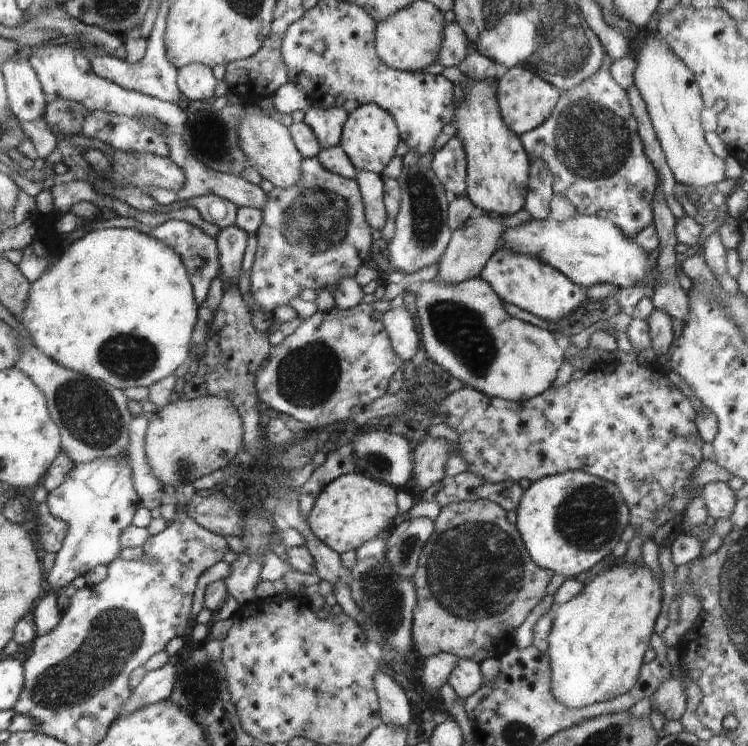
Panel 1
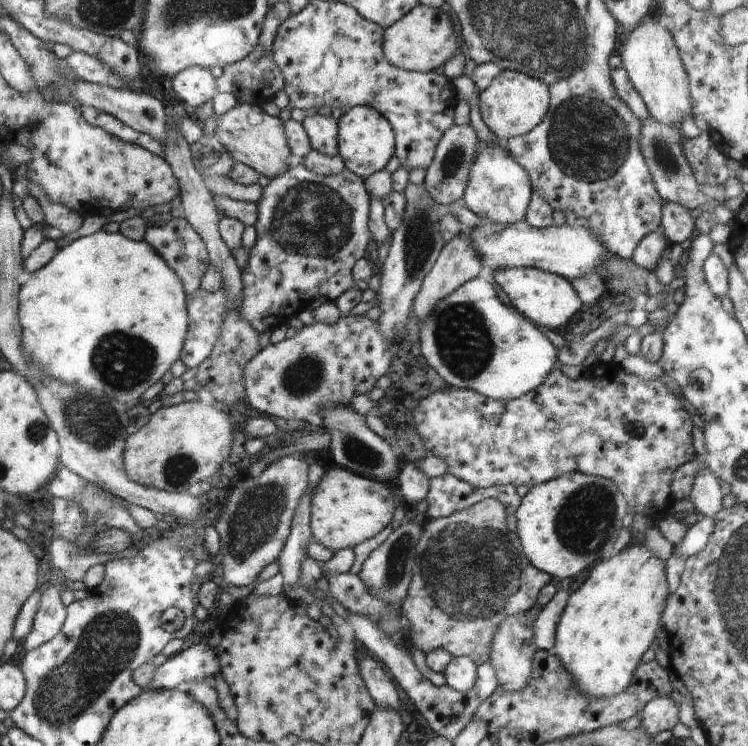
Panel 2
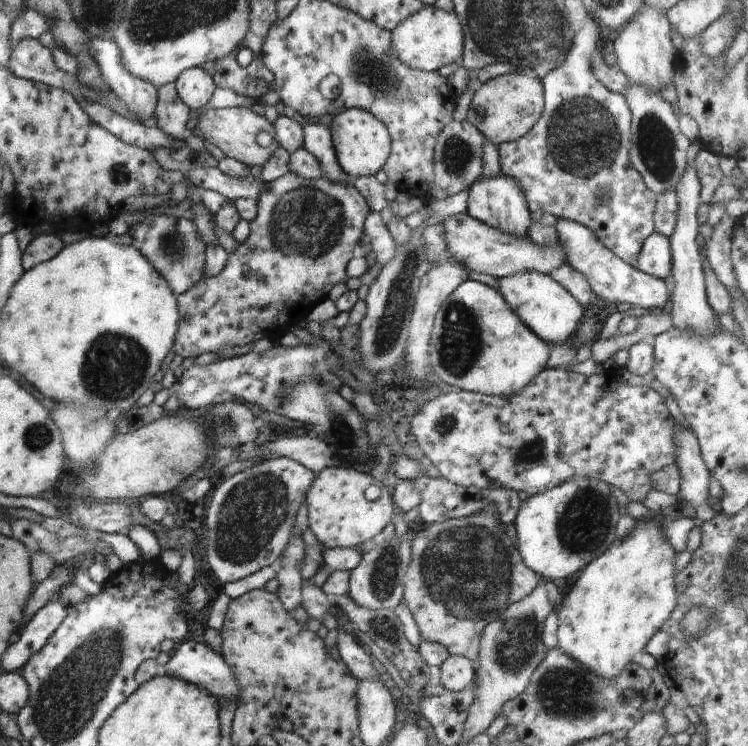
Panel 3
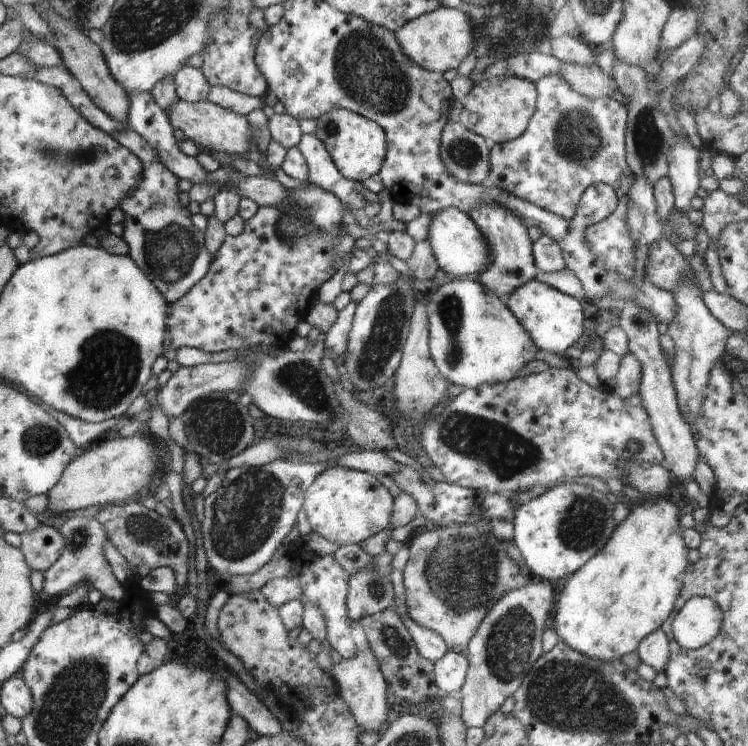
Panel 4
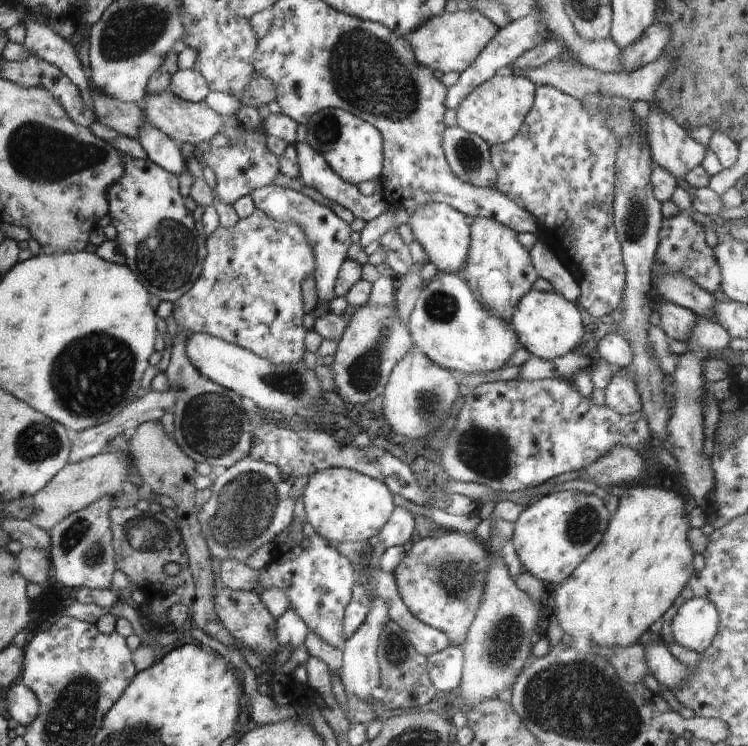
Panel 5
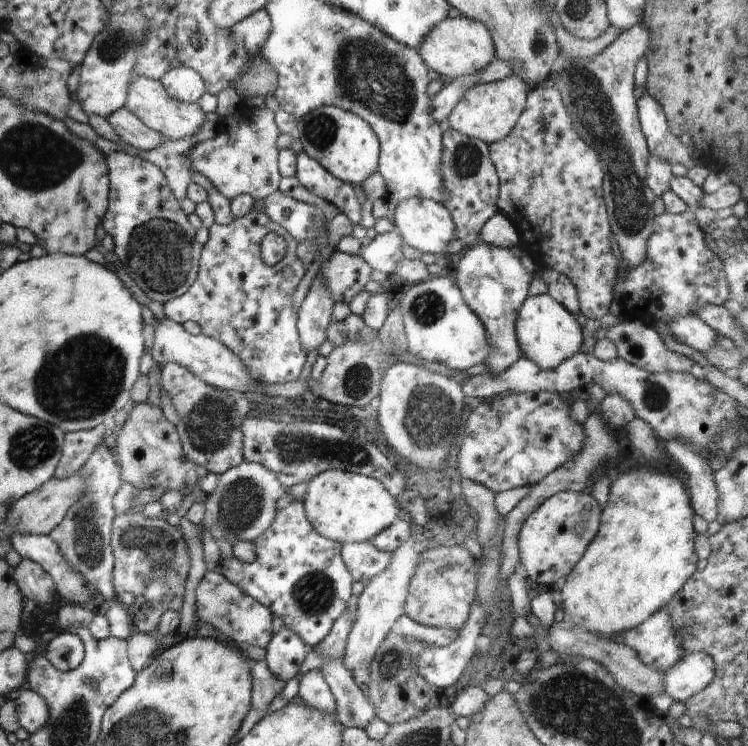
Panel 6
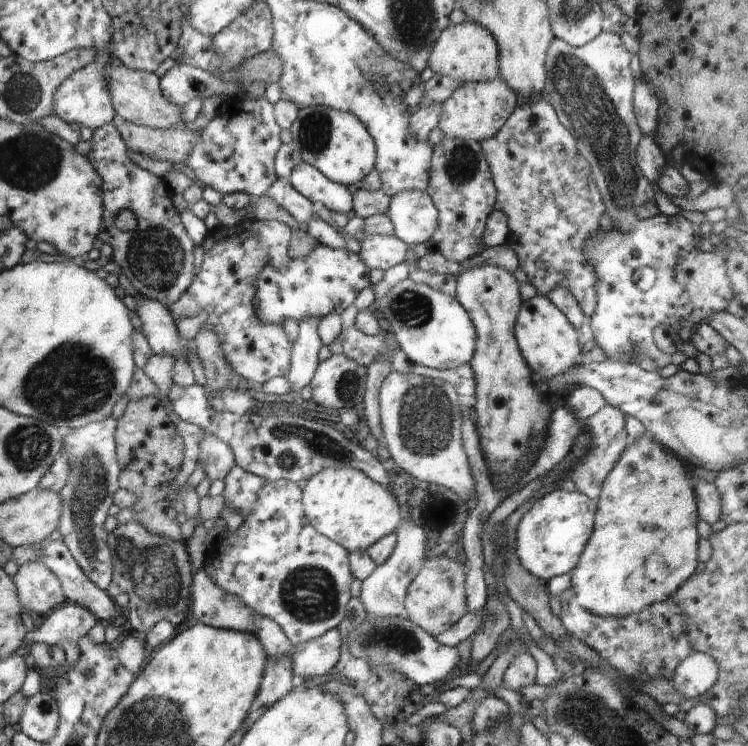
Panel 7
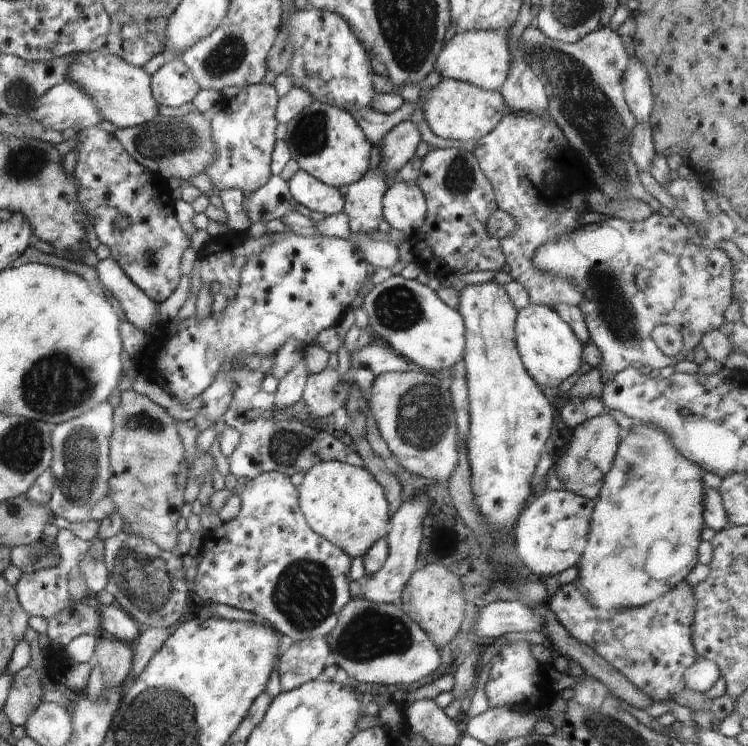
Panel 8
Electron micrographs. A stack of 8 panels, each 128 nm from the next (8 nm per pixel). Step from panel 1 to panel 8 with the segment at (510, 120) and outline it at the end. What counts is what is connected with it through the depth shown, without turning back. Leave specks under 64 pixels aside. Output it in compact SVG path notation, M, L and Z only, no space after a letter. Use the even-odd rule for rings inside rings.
M444 78L429 92L421 110L436 136L463 142L485 137L510 112L499 91L482 90L469 82Z

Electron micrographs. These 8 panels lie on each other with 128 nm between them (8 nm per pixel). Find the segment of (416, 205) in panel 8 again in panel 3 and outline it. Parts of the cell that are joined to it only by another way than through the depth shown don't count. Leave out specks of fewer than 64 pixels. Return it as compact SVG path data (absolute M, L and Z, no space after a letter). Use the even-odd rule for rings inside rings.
M457 213L443 220L446 252L468 272L490 274L494 278L509 277L524 271L549 275L565 262L565 250L558 244L554 249L537 247L528 236L513 237L472 218L468 213Z

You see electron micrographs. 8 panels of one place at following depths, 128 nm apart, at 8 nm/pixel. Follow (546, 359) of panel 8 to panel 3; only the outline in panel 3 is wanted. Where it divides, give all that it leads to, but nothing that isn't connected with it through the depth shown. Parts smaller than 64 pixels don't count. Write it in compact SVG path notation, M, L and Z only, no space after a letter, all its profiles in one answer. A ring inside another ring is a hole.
M524 271L498 279L498 291L507 305L541 341L549 346L570 343L580 330L584 309L561 284L550 275Z

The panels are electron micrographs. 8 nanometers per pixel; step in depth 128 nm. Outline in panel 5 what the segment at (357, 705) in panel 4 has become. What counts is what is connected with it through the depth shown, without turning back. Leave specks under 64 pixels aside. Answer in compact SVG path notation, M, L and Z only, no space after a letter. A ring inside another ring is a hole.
M374 594L371 598L371 605L358 630L345 640L344 650L341 652L343 656L343 665L341 668L341 682L344 685L346 694L352 693L354 696L374 704L378 707L378 702L371 695L372 688L379 686L381 678L379 673L379 662L377 659L377 648L379 645L380 635L383 633L385 622L388 622L389 610L387 602L378 594Z

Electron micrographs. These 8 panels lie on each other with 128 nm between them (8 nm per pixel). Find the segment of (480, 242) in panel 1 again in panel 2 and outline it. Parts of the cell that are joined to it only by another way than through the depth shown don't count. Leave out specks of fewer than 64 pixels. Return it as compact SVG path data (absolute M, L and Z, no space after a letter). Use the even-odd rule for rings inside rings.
M466 229L460 236L453 238L442 247L436 262L432 265L430 272L423 278L423 283L413 302L414 316L419 320L419 328L432 312L433 307L444 300L451 292L460 288L465 282L485 274L482 270L481 260L476 251L471 247L471 237Z

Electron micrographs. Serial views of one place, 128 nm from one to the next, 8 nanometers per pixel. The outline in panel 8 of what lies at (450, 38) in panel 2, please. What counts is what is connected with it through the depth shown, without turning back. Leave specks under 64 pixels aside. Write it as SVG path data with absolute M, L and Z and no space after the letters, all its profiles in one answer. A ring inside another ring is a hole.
M483 30L456 33L448 43L443 44L434 70L446 79L469 82L482 90L499 91L508 76L512 54L505 36L504 32Z

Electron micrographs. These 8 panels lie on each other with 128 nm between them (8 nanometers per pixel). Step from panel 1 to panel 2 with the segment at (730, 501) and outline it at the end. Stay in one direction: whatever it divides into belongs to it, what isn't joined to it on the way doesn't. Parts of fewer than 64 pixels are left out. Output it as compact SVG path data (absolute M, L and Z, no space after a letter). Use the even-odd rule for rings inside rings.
M704 467L695 474L688 499L704 516L713 518L722 509L724 494L720 489L720 483L721 480L708 467Z

